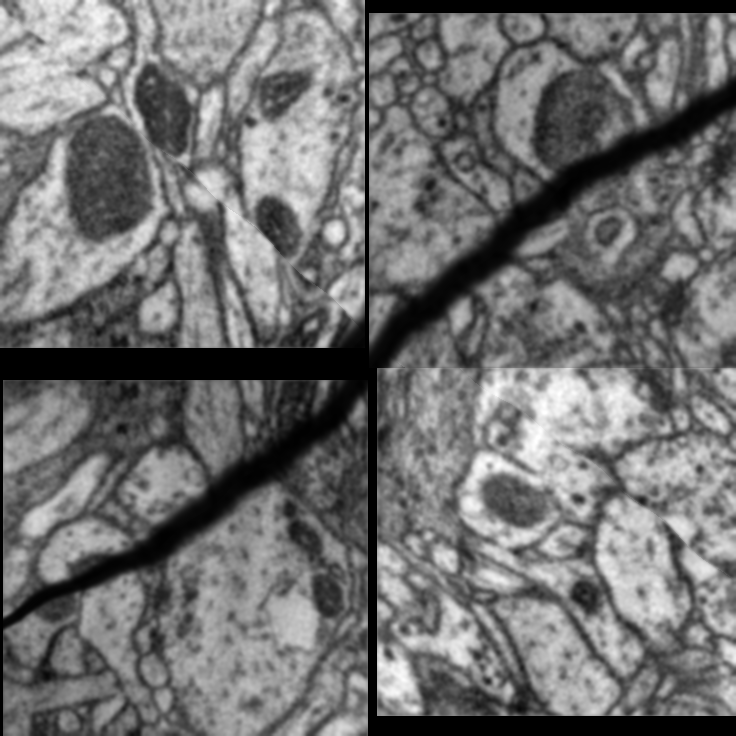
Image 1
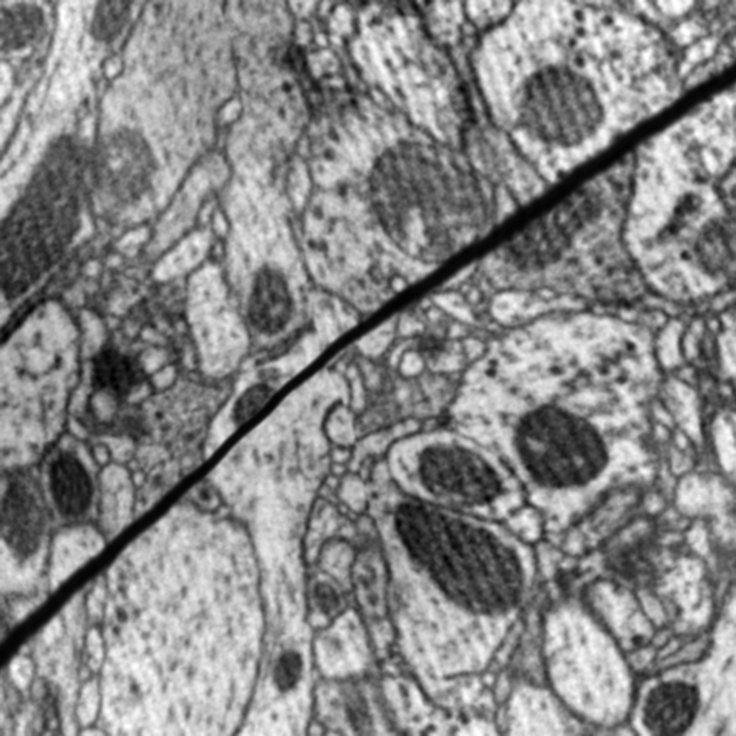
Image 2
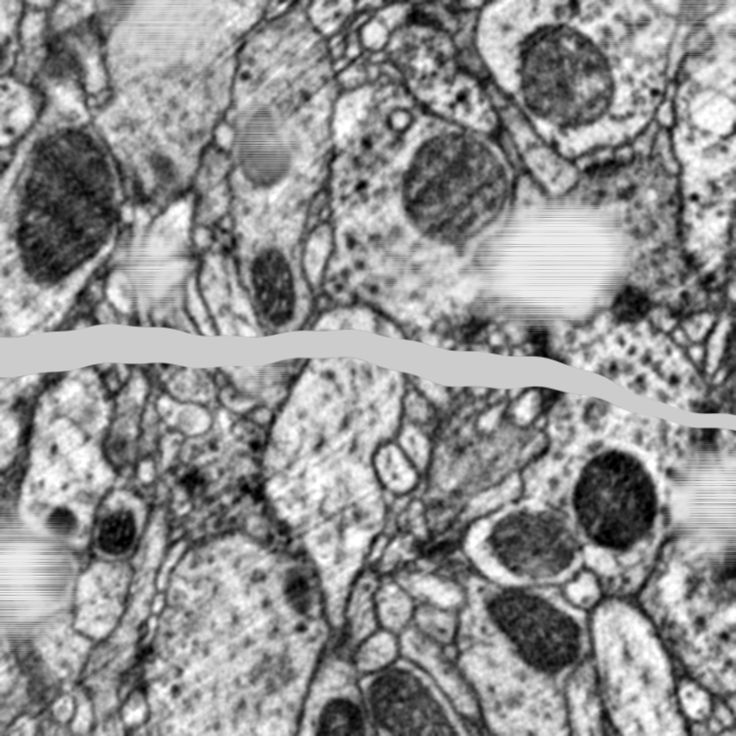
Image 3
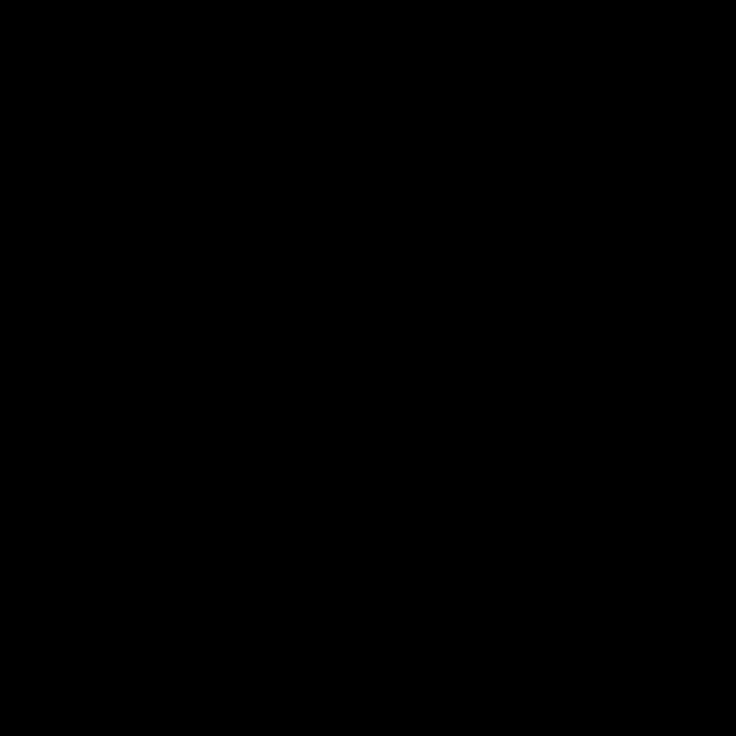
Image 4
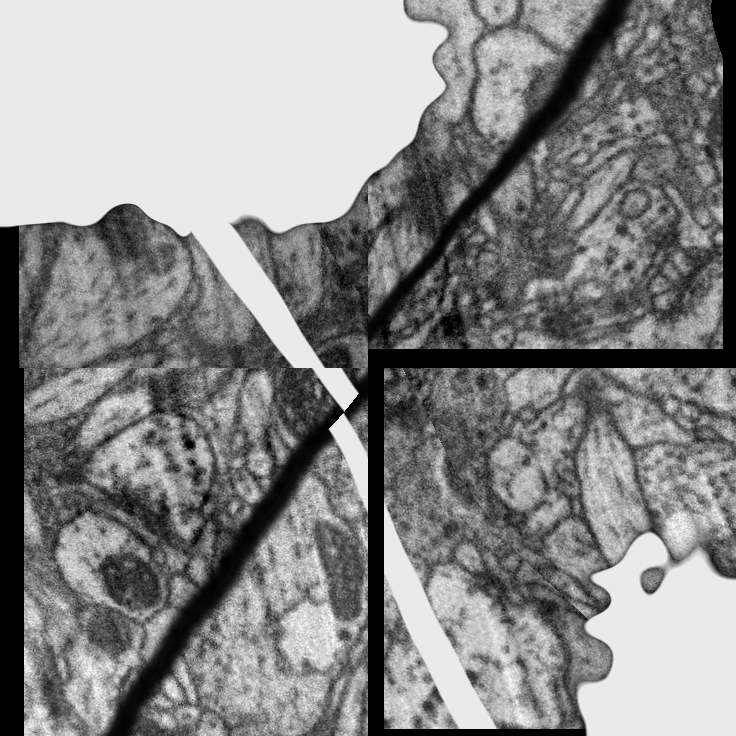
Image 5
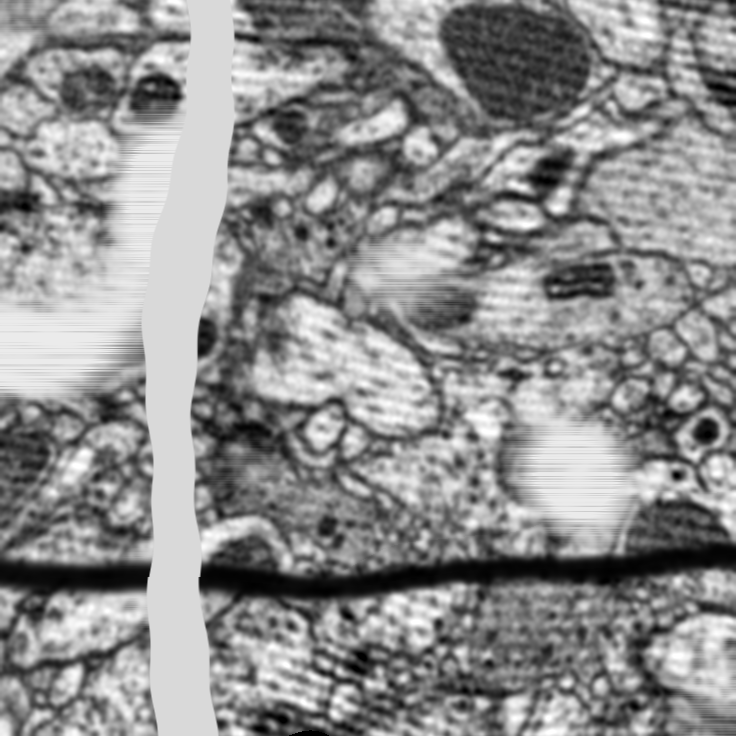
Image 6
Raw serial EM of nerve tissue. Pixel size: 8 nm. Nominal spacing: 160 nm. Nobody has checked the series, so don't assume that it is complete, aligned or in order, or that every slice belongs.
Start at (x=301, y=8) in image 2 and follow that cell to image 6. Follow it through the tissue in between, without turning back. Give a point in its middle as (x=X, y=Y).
(x=699, y=332)

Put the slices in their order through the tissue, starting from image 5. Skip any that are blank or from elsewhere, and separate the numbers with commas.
5, 1, 6, 3, 2

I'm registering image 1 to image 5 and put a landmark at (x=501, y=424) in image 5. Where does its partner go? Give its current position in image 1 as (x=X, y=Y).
(x=474, y=445)

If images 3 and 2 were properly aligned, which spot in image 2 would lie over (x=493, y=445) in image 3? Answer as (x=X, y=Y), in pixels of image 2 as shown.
(x=423, y=374)

